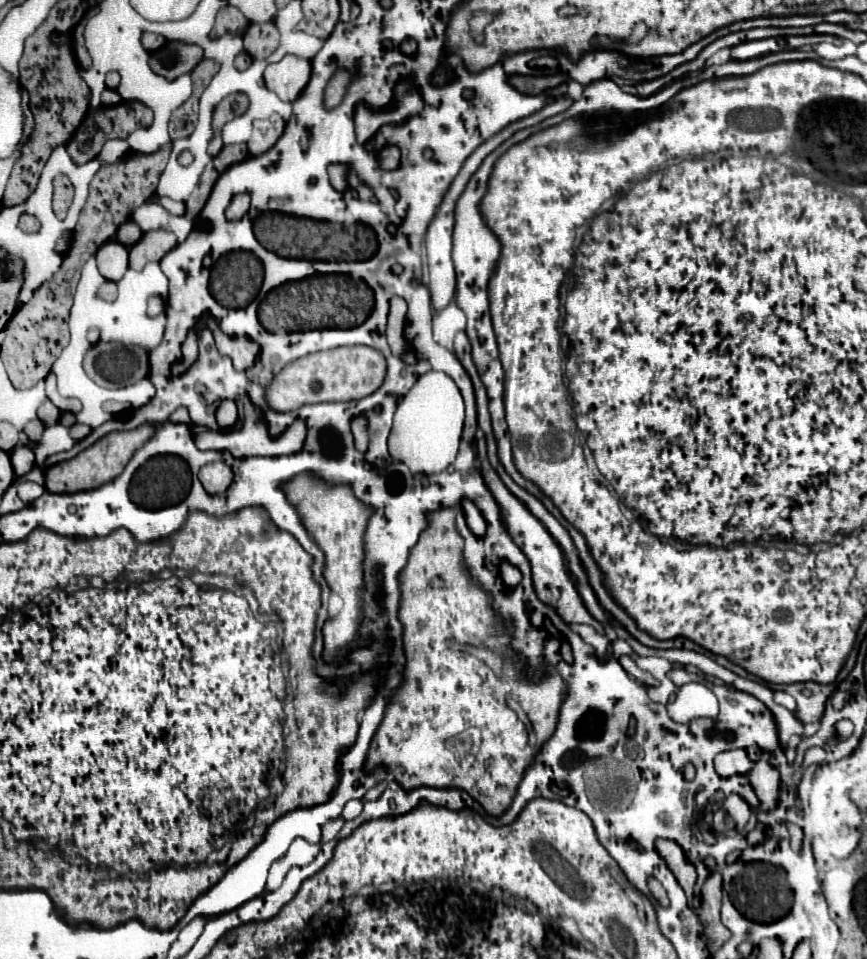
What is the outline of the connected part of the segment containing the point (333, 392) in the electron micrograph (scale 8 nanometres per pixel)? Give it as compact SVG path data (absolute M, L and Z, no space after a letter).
M366 345L336 347L328 351L310 353L288 363L266 387L268 407L278 413L294 411L308 403L328 403L328 401L354 401L372 395L386 377L386 359L378 349Z

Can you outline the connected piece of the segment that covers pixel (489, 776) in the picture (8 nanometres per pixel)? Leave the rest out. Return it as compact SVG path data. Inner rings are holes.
M454 509L446 511L434 511L430 515L430 527L422 531L418 547L410 551L410 563L406 565L406 571L402 571L402 625L406 627L404 635L404 649L408 657L406 667L406 683L398 689L398 693L392 697L388 711L370 743L366 771L372 771L378 765L386 765L388 771L402 783L402 787L446 787L446 789L464 789L468 795L472 795L490 815L502 815L506 807L510 807L510 799L514 799L514 787L518 787L518 779L522 779L522 767L530 763L534 757L536 747L528 743L528 731L520 717L516 717L516 711L510 709L508 701L516 701L522 711L526 713L532 731L536 735L538 745L542 745L552 733L554 723L558 719L558 707L562 703L562 679L558 675L550 673L542 683L526 683L520 679L520 669L524 663L516 663L514 653L508 649L508 635L502 629L498 615L488 607L490 595L484 591L478 591L474 583L470 583L470 577L466 575L466 569L462 567L462 537L456 531L454 523ZM472 649L496 649L506 655L506 663L502 669L502 677L498 677L484 661L480 661ZM468 727L476 727L482 733L480 751L476 755L464 755L460 757L460 763L456 763L456 757L450 755L446 749L446 739L460 735Z

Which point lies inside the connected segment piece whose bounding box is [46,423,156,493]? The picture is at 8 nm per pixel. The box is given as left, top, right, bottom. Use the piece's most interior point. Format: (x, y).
(98, 464)

